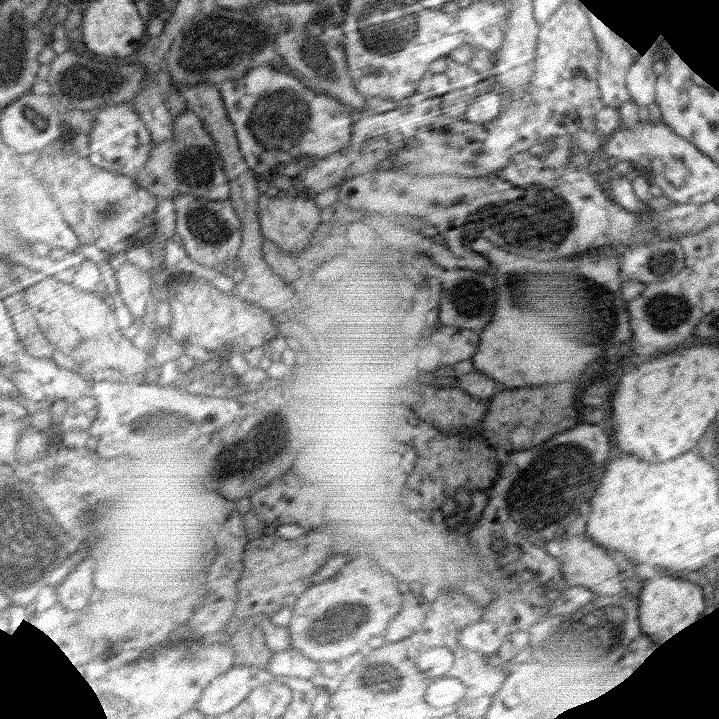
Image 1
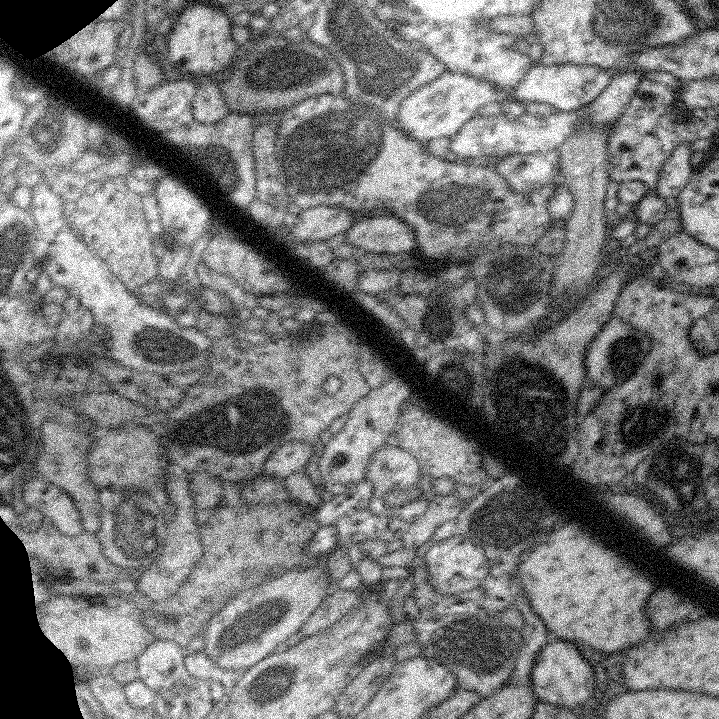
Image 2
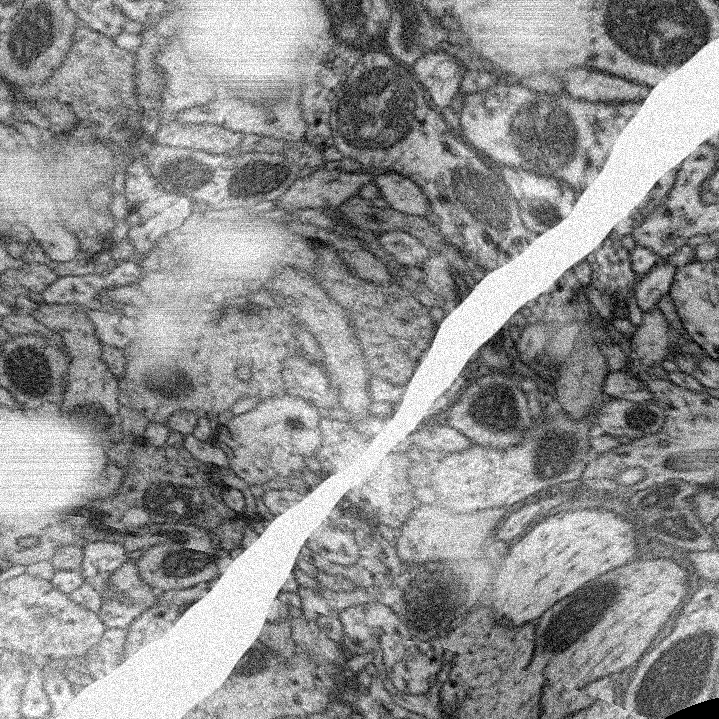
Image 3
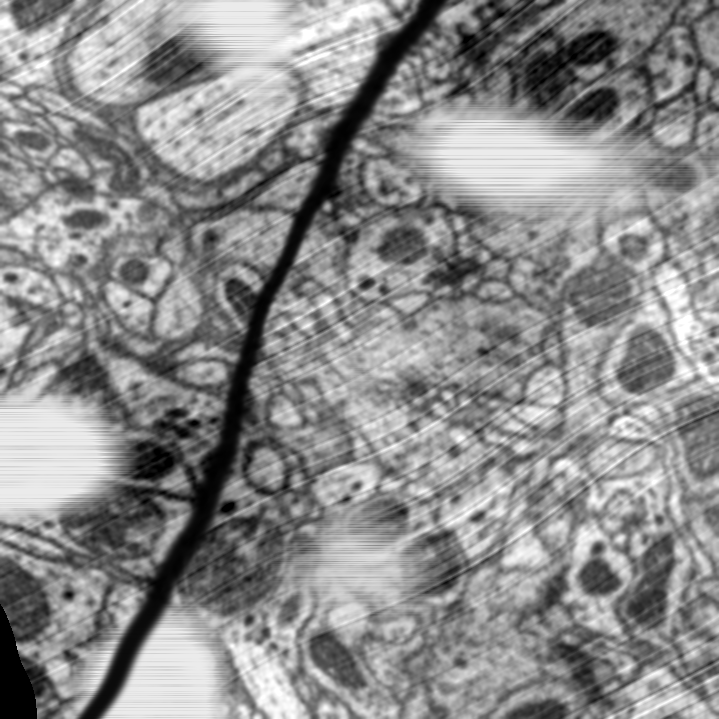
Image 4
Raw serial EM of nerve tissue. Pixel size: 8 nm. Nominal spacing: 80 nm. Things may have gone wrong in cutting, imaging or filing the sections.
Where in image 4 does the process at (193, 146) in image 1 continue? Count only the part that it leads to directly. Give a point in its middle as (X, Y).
(326, 649)

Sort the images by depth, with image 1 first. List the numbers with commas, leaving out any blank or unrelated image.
1, 2, 3, 4

